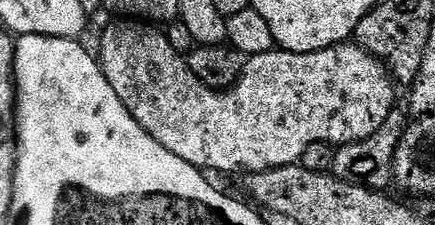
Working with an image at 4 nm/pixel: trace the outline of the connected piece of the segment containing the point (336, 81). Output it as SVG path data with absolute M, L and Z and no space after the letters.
M123 17L115 22L119 23L111 23L104 29L103 36L99 39L99 51L97 50L99 66L102 67L109 85L113 85L113 93L117 93L117 97L121 97L121 105L125 105L125 109L129 109L129 113L135 116L136 121L157 142L165 145L165 149L169 149L169 153L177 153L177 157L181 157L181 161L185 161L207 173L212 173L211 171L250 173L298 164L302 160L305 149L309 149L309 145L317 145L318 143L342 145L369 138L373 133L377 133L377 129L381 129L381 125L385 125L385 121L397 107L397 103L395 103L397 83L391 72L387 70L382 61L375 58L374 55L370 55L364 47L360 47L354 41L338 43L336 47L321 49L313 53L293 53L292 51L276 49L269 53L250 56L237 82L227 88L226 91L215 91L209 85L197 81L197 77L193 77L193 69L189 69L186 58L177 49L173 49L173 45L169 45L166 34L158 26L130 17Z

